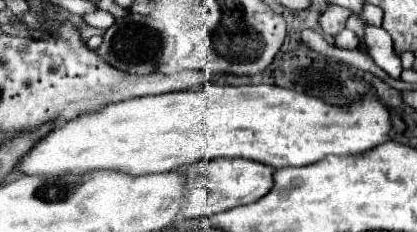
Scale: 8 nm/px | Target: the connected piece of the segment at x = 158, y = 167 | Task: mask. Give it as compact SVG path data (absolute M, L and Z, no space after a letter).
M208 83L196 91L176 91L154 97L136 97L104 107L100 113L88 113L64 127L50 131L22 159L18 169L26 175L86 173L88 169L116 169L132 175L148 175L174 171L198 161L218 157L244 157L280 167L302 167L322 161L328 155L356 157L390 139L390 111L376 95L364 95L348 105L330 105L320 97L298 93L294 89L274 85L214 85Z

